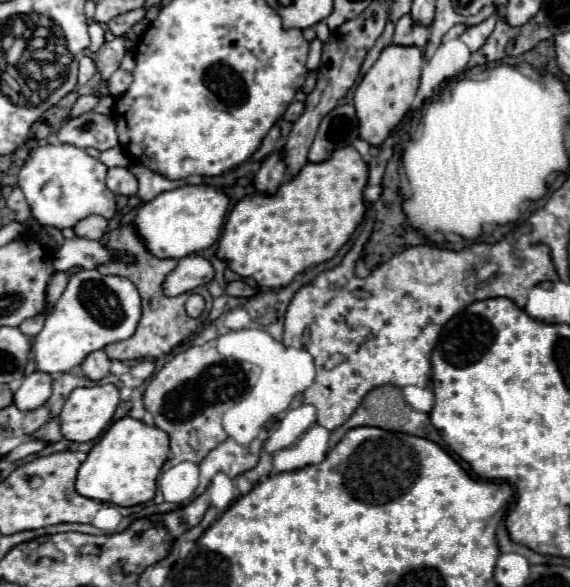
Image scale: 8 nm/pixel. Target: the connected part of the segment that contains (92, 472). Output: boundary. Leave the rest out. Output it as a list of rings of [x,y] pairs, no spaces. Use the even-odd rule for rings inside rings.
[[[126,415],[114,421],[90,449],[86,461],[78,469],[76,491],[88,499],[120,507],[152,501],[156,495],[156,477],[168,459],[168,449],[168,435],[162,429],[144,425]]]

